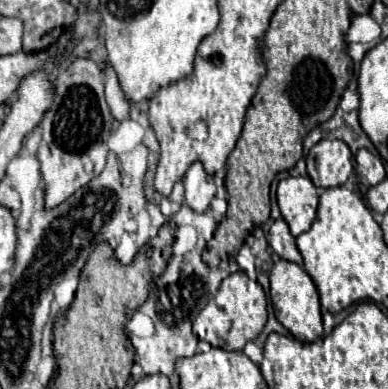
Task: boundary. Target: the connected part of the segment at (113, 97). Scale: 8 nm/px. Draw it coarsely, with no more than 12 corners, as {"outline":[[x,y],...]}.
{"outline":[[113,67],[105,73],[105,99],[117,121],[129,119],[125,101]]}

